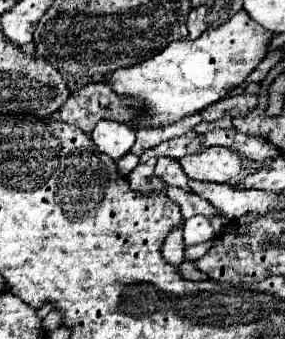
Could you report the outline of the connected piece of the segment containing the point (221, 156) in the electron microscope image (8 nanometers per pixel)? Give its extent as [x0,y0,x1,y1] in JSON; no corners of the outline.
[180,148,242,182]

